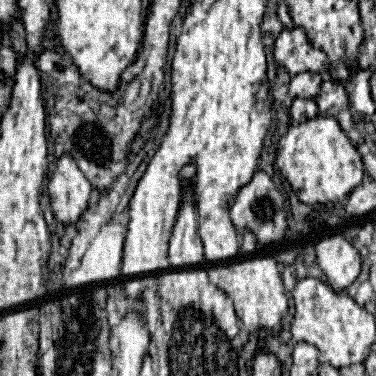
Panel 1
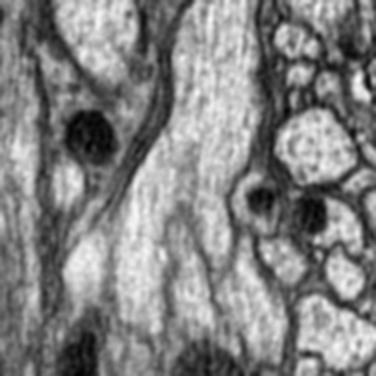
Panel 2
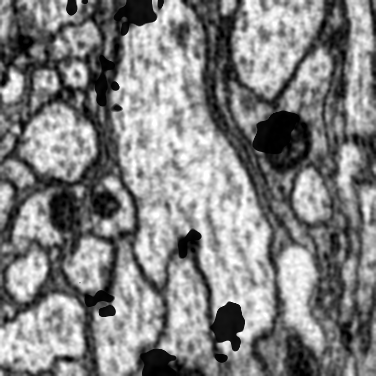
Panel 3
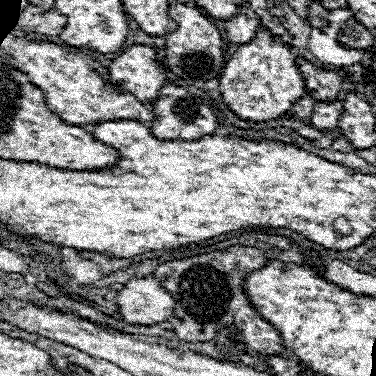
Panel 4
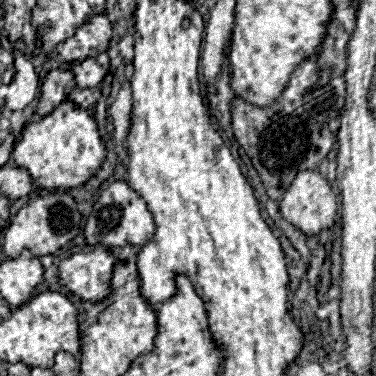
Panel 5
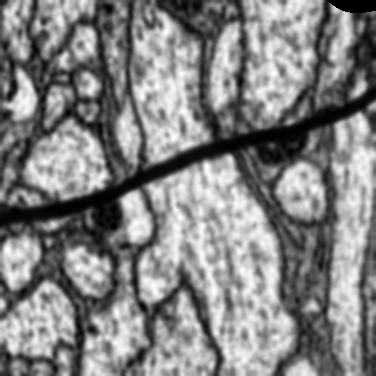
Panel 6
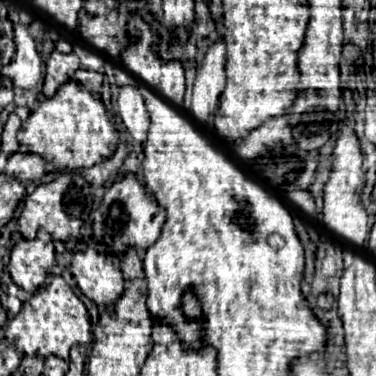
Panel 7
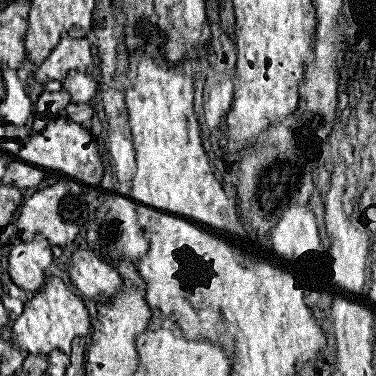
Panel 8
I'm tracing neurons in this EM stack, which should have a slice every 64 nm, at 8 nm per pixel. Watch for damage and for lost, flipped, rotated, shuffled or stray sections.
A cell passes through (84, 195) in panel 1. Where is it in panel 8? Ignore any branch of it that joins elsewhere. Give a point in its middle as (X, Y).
(295, 239)

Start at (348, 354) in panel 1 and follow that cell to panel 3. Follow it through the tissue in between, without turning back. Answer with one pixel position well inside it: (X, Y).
(51, 330)

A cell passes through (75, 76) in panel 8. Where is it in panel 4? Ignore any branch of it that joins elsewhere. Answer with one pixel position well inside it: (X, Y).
(326, 116)

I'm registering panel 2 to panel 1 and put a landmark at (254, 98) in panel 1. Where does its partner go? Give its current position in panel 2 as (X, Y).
(252, 88)

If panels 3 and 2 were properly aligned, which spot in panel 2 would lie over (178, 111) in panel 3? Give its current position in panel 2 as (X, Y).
(198, 106)

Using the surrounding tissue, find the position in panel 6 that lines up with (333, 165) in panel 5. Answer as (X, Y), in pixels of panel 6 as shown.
(330, 154)

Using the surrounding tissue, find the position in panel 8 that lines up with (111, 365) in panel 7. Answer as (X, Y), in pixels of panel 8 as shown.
(109, 351)

